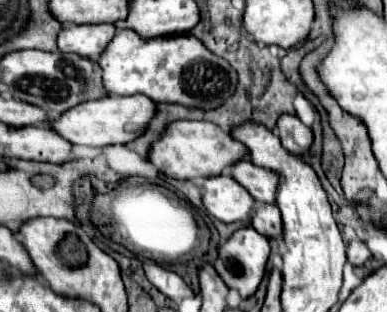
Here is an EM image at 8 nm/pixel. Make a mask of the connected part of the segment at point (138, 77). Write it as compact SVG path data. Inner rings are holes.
M131 30L117 32L107 48L99 54L103 70L103 88L111 96L145 94L155 102L177 102L199 108L217 108L235 90L237 72L227 60L207 52L191 34L167 36L145 42Z

